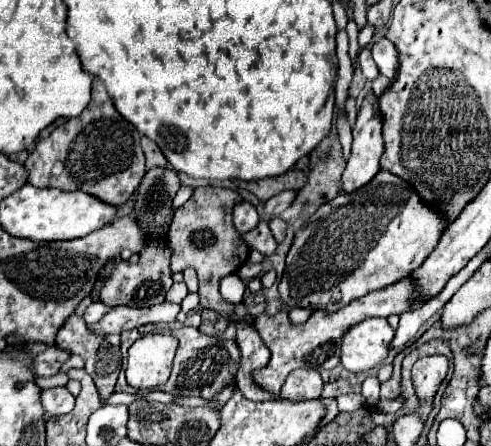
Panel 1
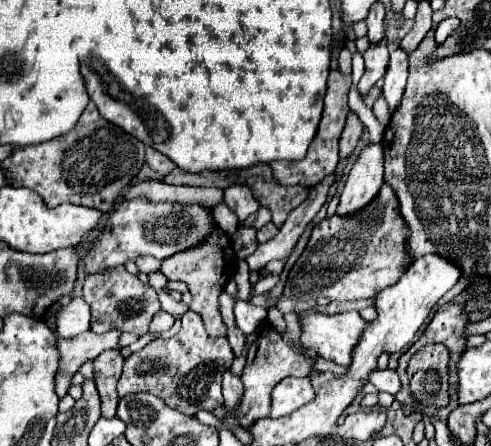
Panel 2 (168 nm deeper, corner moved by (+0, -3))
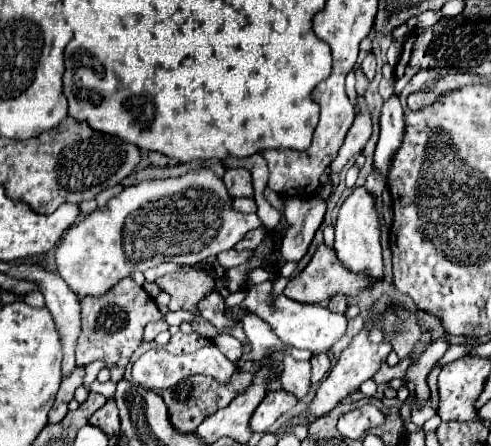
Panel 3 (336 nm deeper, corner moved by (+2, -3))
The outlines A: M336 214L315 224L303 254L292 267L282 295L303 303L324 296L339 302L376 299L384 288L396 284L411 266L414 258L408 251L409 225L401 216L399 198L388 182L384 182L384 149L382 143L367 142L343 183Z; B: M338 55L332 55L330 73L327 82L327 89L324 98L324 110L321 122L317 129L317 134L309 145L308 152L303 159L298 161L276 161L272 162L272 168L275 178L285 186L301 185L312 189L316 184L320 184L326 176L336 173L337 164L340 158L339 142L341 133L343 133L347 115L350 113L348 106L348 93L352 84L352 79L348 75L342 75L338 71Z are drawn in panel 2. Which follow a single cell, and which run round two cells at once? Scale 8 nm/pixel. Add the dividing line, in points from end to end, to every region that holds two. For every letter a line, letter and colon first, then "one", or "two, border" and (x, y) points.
A: two, border (384, 182), (372, 198), (356, 211), (345, 214), (336, 213)
B: one

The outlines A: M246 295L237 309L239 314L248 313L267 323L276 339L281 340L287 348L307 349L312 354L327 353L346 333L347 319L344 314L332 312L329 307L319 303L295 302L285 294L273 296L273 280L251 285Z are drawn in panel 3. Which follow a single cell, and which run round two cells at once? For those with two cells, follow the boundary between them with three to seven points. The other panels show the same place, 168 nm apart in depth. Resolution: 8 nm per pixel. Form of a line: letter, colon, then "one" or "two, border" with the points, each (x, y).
A: one

